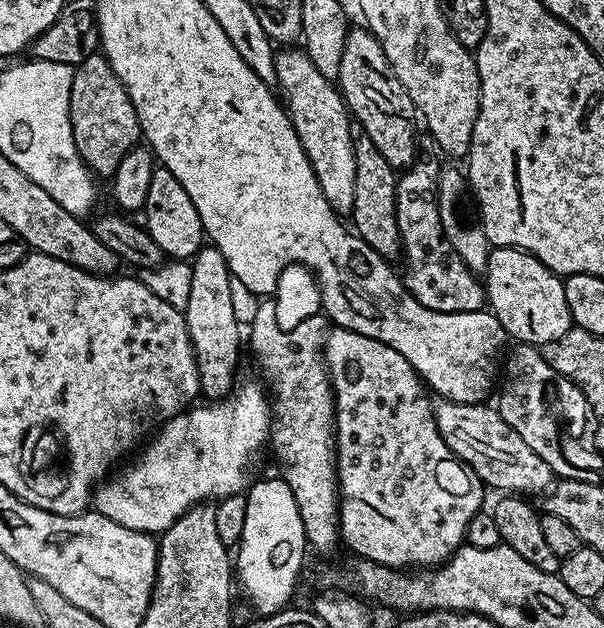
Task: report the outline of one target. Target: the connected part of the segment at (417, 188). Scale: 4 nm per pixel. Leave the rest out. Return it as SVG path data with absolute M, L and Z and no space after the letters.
M418 157L413 160L410 167L404 168L397 177L395 213L399 225L403 260L405 259L405 271L403 270L405 287L415 297L415 301L419 301L419 305L427 305L427 309L435 309L443 313L479 311L487 303L484 282L471 269L467 269L467 265L461 260L459 253L455 253L455 249L451 249L451 241L447 241L447 237L443 233L443 221L439 221L437 182L443 163L440 158L437 159Z

